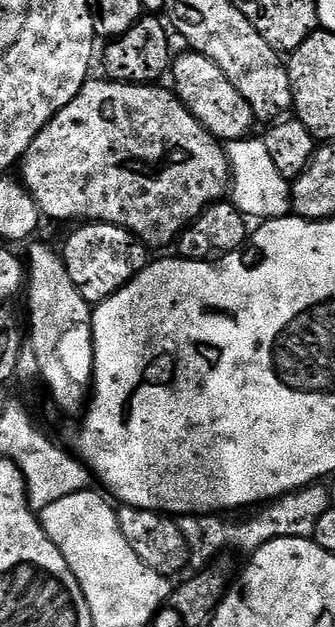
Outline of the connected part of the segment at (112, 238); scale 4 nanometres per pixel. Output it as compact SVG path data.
M84 223L76 228L80 229L74 230L65 239L62 256L70 271L70 279L74 279L78 291L82 291L82 299L89 303L105 301L123 285L127 285L133 277L137 277L145 265L149 264L149 250L122 227Z

